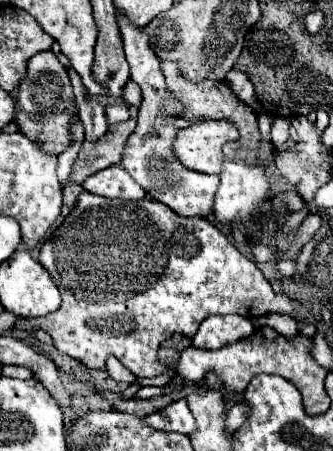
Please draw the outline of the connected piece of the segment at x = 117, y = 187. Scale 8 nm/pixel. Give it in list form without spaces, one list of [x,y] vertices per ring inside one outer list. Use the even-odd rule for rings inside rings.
[[[110,166],[92,174],[84,180],[82,188],[98,196],[120,200],[142,200],[146,196],[144,188],[138,186],[136,180],[130,178],[130,174],[120,166]]]

